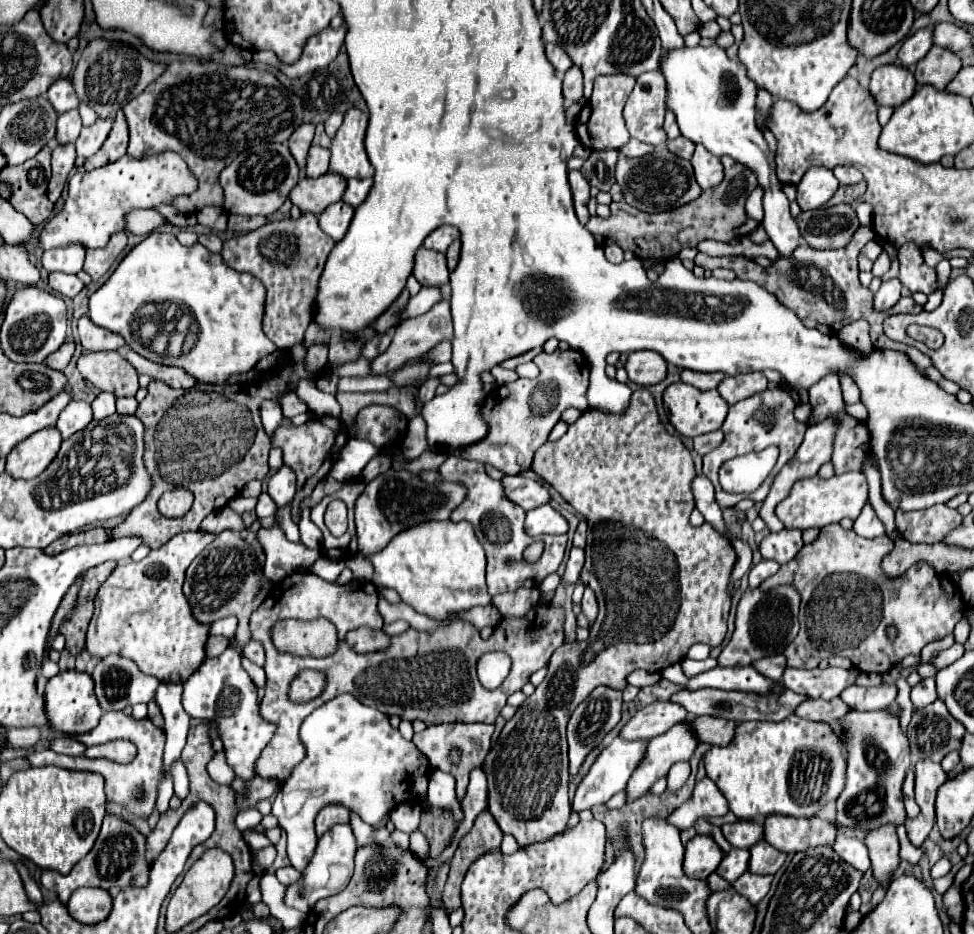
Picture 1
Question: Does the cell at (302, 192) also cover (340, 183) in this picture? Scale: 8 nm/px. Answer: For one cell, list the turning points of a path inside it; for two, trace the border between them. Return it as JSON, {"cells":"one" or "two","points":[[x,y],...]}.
{"cells":"one","points":[[323,196]]}

